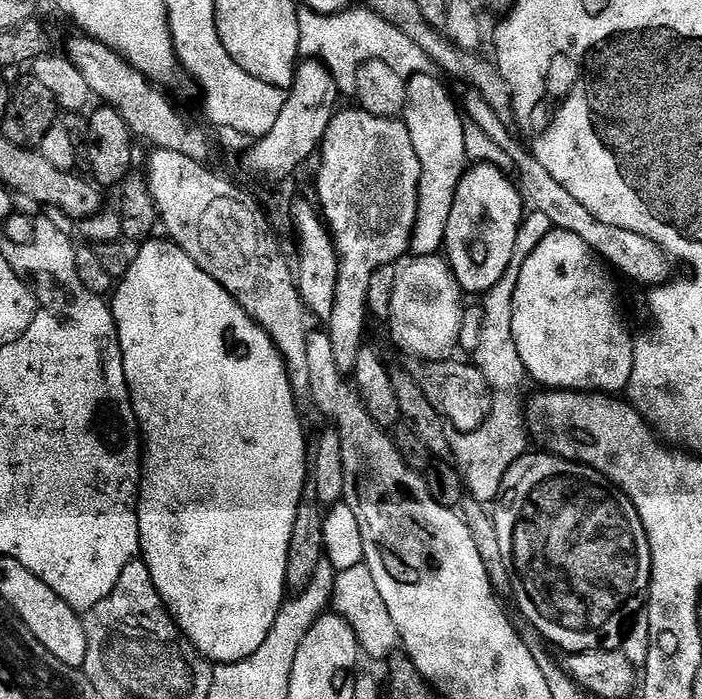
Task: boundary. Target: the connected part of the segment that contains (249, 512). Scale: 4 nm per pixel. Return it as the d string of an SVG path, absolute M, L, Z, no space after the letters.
M152 238L139 245L140 253L137 251L133 255L130 270L115 285L110 300L124 359L124 373L128 379L128 392L132 396L143 444L140 498L136 506L140 556L150 570L150 578L154 578L158 594L164 599L164 607L196 651L213 665L233 664L250 658L250 654L254 654L254 650L266 642L266 634L270 634L286 599L290 534L294 530L294 518L304 496L304 485L310 476L310 448L308 452L304 445L304 428L300 425L300 412L296 409L298 401L292 392L284 359L266 330L255 324L250 314L238 306L234 297L217 286L214 278L203 272L171 239L163 239Z

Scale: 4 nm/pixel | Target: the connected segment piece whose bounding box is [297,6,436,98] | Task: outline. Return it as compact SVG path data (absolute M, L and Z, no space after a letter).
M302 6L297 12L301 55L307 59L317 59L326 65L335 79L337 91L343 97L355 95L357 76L361 68L370 61L384 62L407 80L414 76L431 75L435 71L432 59L416 42L411 41L406 34L372 9L356 6L334 15L322 15Z

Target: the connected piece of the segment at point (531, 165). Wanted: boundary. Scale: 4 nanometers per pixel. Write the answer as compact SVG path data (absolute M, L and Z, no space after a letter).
M464 86L459 90L461 92L460 96L458 92L458 104L463 115L472 124L478 126L491 141L501 147L508 157L511 157L515 166L515 175L518 177L518 187L525 201L531 207L533 204L541 212L537 213L553 229L578 234L578 238L582 238L582 242L589 244L605 265L611 266L617 273L620 271L626 279L633 280L636 284L660 286L669 279L669 277L667 278L668 264L670 265L668 253L663 252L653 240L642 234L634 234L632 230L622 230L618 226L610 226L606 222L594 218L594 214L590 214L590 210L586 210L586 206L582 206L582 202L578 202L578 198L574 198L574 194L570 194L570 190L566 190L566 186L562 186L562 182L557 182L550 175L550 170L546 170L546 166L542 166L542 162L538 162L536 155L525 145L523 148L512 137L511 130L504 125L507 124L505 117L494 114L494 110L490 110L490 106L486 106L482 96L474 89Z

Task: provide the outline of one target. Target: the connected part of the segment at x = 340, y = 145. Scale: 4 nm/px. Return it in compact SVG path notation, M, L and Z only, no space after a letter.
M359 106L337 111L324 135L324 143L318 153L320 173L316 176L316 190L320 194L318 208L322 213L336 242L340 255L340 273L336 287L334 310L326 322L330 346L334 346L334 358L345 374L355 373L358 354L365 348L364 331L368 328L370 313L368 295L370 278L379 268L395 265L409 255L412 246L412 231L418 214L420 193L420 163L414 154L414 142L410 142L410 130L403 119L382 118L365 112Z

